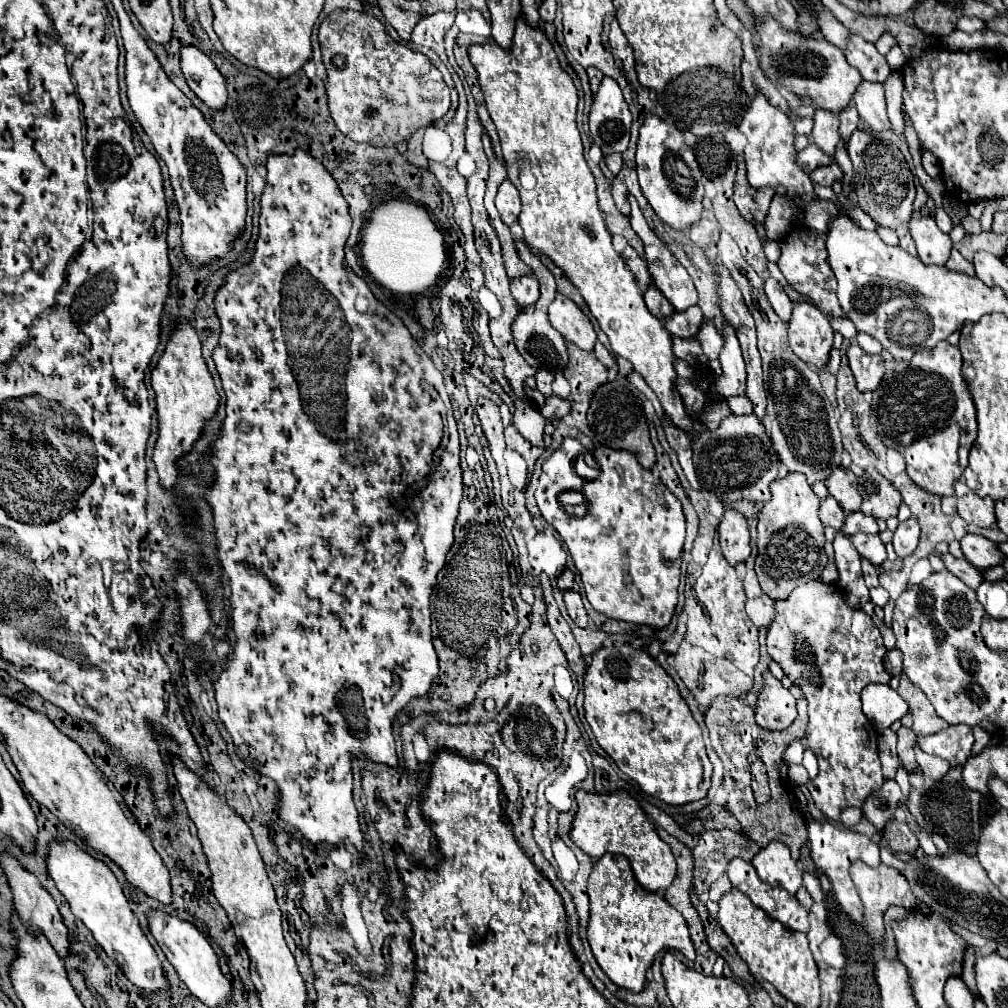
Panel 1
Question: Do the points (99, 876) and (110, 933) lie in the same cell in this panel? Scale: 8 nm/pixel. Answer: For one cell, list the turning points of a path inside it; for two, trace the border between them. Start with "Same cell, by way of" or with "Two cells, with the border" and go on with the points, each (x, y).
Same cell, by way of (109, 905)

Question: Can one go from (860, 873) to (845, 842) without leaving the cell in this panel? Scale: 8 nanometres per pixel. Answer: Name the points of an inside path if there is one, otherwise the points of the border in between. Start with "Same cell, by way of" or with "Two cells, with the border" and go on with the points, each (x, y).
Two cells, with the border (862, 924), (862, 902), (850, 876), (849, 868), (854, 859), (862, 860), (865, 864), (872, 867), (877, 867), (882, 863)

